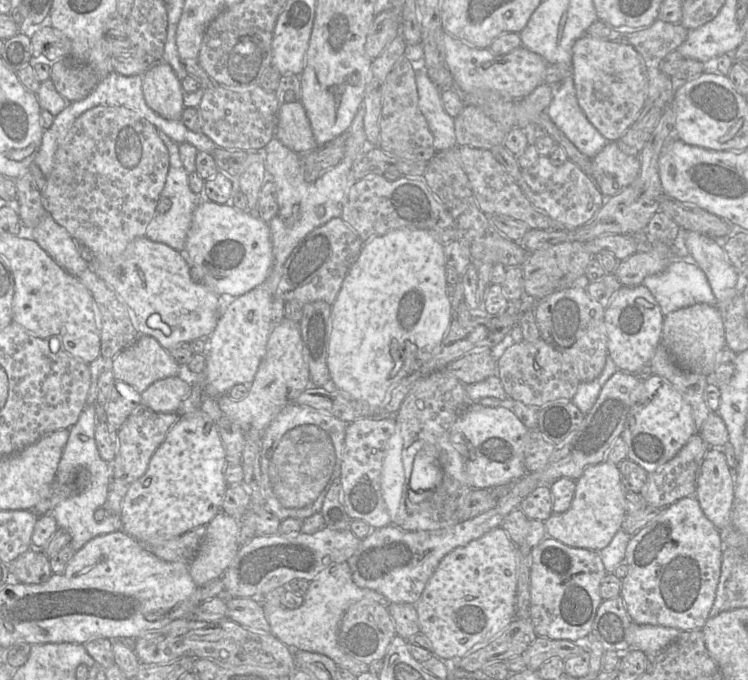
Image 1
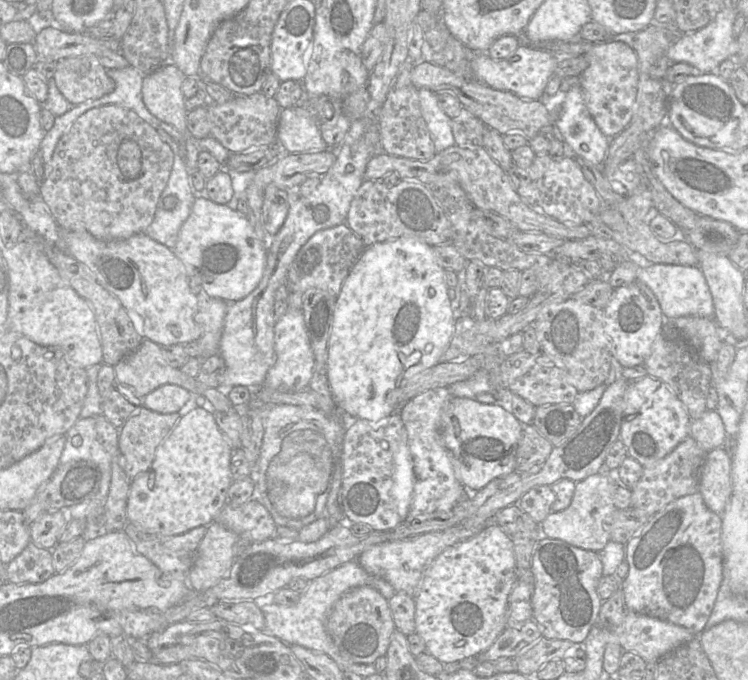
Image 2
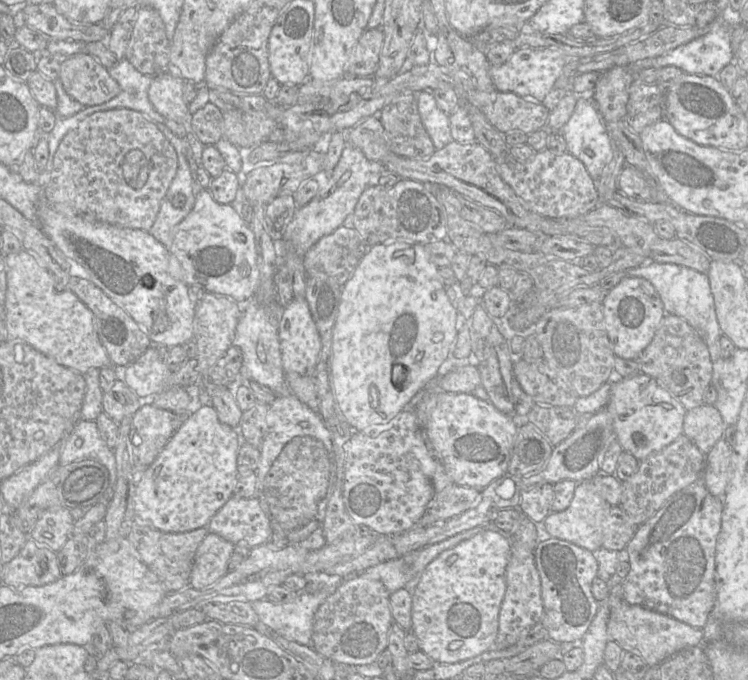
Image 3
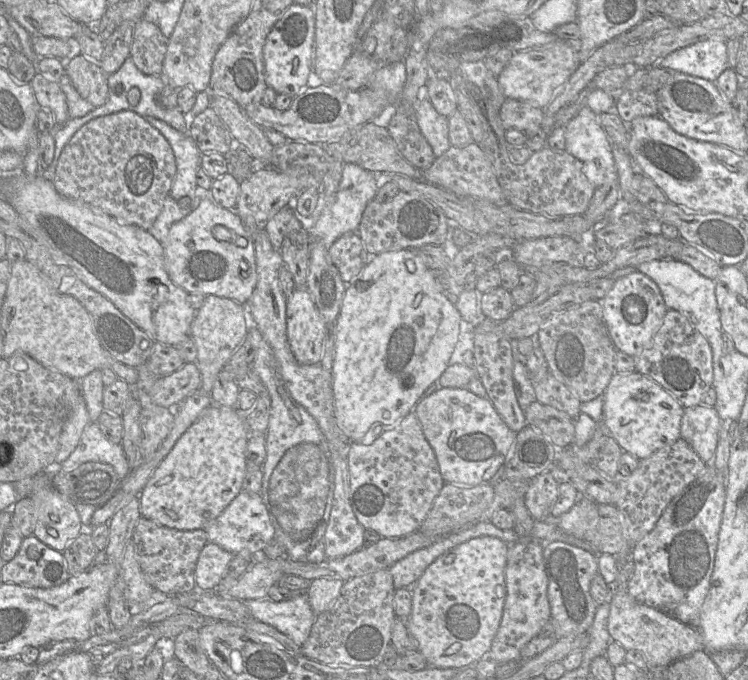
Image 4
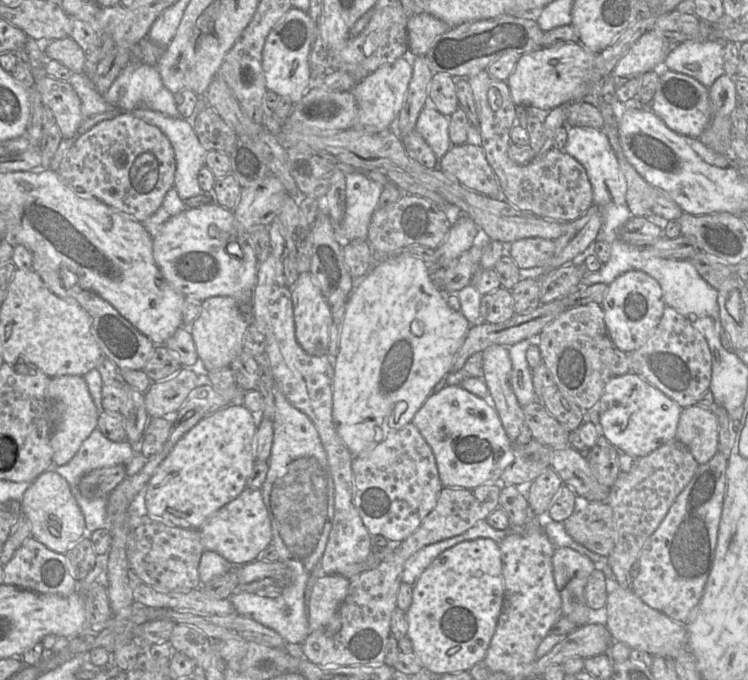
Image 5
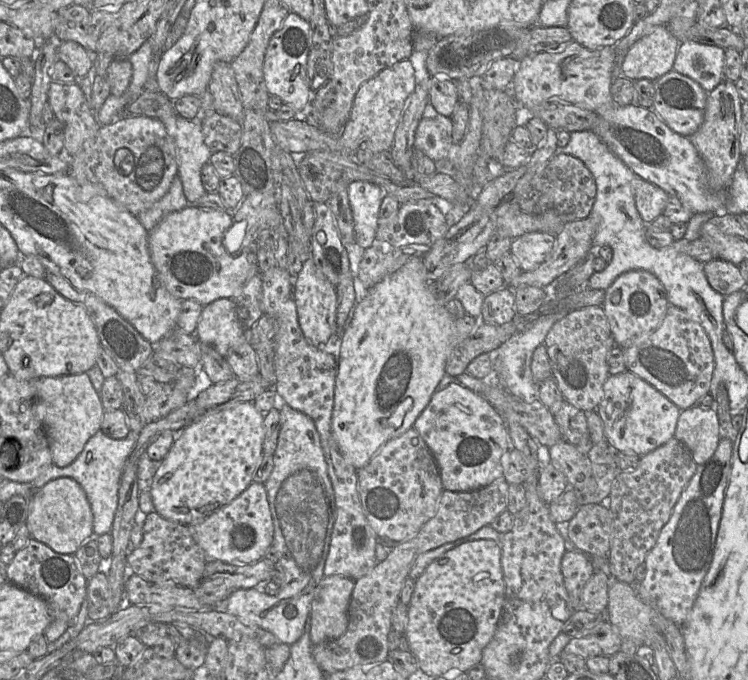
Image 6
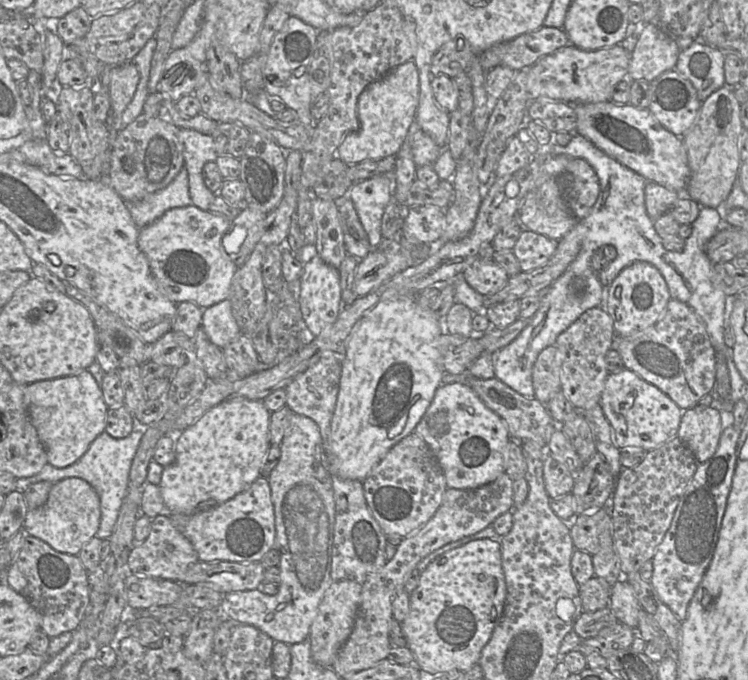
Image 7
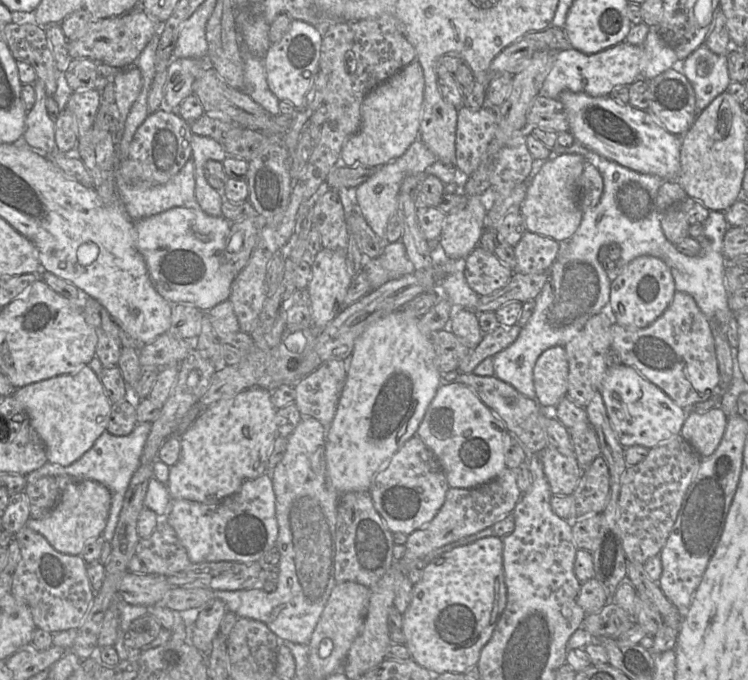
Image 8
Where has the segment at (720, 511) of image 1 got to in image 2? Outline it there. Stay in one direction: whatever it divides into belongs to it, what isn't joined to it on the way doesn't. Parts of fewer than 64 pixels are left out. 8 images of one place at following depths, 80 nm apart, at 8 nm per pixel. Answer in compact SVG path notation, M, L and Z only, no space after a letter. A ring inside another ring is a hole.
M723 447L706 453L698 491L708 509L719 515L724 513L732 493L732 460Z

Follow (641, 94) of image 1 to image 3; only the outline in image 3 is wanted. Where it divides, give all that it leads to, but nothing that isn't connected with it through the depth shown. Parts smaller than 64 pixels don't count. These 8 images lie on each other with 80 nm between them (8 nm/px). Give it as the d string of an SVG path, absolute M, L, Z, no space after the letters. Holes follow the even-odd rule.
M614 66L600 74L592 98L606 123L624 119L632 81L628 66Z

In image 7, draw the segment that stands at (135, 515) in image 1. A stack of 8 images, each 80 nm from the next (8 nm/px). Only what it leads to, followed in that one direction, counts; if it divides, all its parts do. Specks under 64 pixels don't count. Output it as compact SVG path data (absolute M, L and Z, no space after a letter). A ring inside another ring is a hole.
M228 398L175 435L175 459L164 467L159 486L170 514L191 515L230 500L259 476L270 447L271 412L261 400Z

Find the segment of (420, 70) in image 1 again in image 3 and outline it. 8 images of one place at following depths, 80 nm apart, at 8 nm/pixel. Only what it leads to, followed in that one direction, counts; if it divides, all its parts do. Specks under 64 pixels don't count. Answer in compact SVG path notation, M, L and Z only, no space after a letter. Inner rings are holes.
M431 92L416 93L422 123L436 150L442 150L455 141L452 138L450 118L436 104Z

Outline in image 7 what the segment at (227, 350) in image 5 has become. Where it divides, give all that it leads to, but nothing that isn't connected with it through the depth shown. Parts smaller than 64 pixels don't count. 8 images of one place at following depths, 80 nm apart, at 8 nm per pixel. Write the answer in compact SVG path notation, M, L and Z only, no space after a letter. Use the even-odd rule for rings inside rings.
M229 299L203 309L201 327L220 349L224 349L241 334Z

